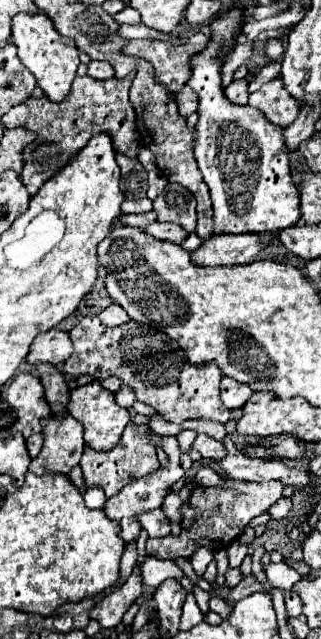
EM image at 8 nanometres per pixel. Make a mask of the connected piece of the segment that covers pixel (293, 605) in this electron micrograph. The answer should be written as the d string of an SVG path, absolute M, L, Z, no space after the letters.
M286 592L286 612L288 612L288 618L294 618L294 616L300 616L302 614L302 602L298 600L298 596L294 596L292 592Z

